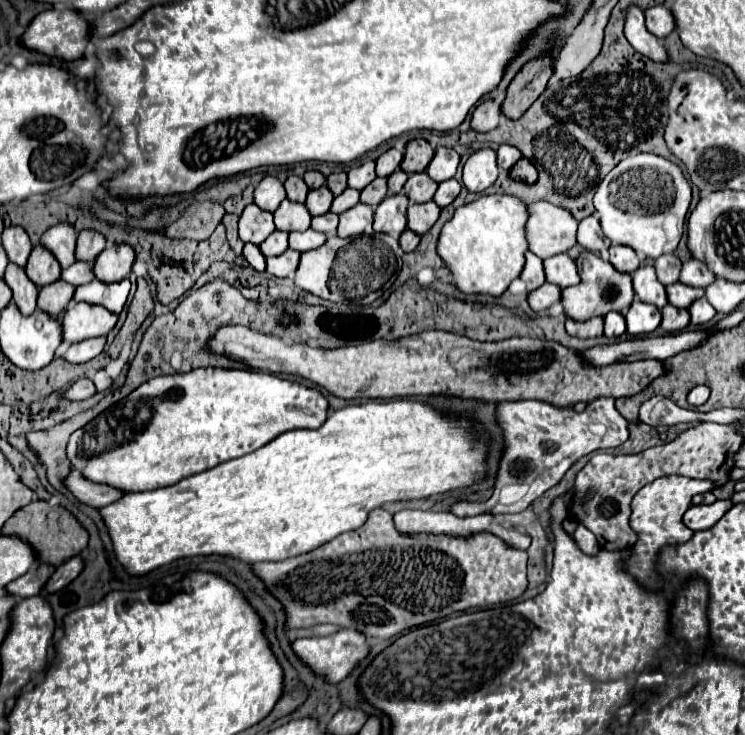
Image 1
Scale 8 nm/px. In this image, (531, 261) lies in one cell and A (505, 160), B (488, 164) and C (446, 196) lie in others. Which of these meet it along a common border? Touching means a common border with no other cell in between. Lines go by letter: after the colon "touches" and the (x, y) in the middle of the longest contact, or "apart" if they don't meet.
A: apart
B: apart
C: apart

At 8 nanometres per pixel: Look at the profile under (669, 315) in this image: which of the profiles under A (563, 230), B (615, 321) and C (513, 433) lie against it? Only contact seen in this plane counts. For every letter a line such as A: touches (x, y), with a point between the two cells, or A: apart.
A: apart
B: apart
C: apart

